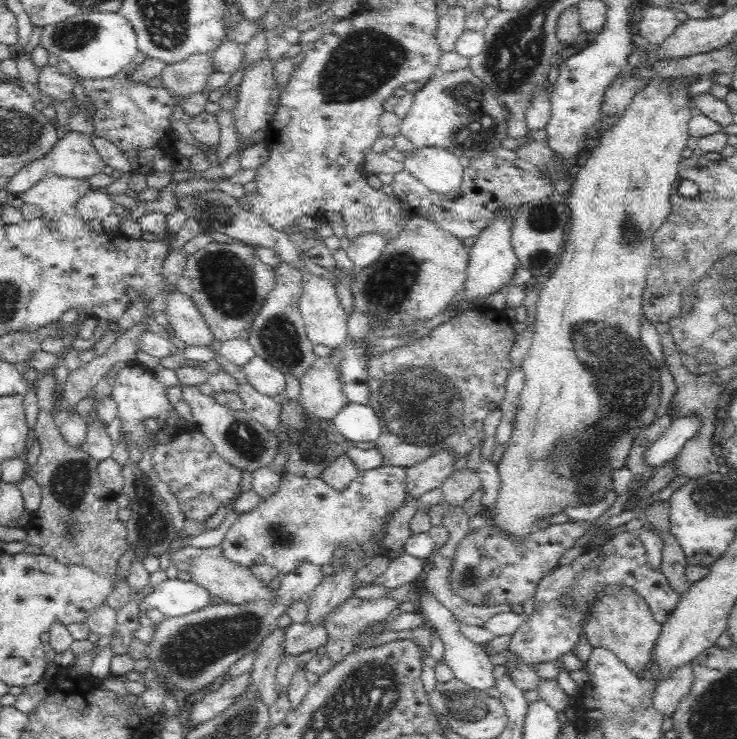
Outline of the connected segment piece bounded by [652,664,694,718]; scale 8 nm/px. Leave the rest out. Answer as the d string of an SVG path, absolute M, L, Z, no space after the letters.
M684 664L684 666L676 667L671 675L658 686L654 686L652 703L664 715L664 718L673 715L680 699L690 690L692 676L694 673L692 673L691 664Z

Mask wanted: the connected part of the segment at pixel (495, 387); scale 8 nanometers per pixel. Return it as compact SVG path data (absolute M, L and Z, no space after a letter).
M479 306L457 315L455 320L448 320L448 322L439 324L427 335L420 337L418 340L413 340L410 344L394 347L389 351L383 351L376 356L372 356L370 362L368 362L368 389L370 389L368 405L374 408L376 414L382 420L381 435L376 442L377 449L382 453L382 465L392 465L407 469L426 460L431 454L442 449L450 451L454 455L454 460L457 460L466 454L469 455L469 452L472 452L476 444L482 443L484 437L484 419L491 410L499 408L505 395L506 381L513 368L510 360L510 351L512 350L514 340L516 340L516 334L513 324L509 322L509 318L504 310L496 310L490 306Z

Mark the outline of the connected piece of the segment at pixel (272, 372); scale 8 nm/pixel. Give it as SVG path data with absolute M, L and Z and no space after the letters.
M256 354L243 366L242 372L247 382L264 396L274 397L285 390L284 375Z

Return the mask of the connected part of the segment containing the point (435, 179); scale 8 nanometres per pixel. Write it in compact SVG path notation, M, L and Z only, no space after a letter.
M437 147L415 149L406 154L406 171L436 194L446 194L461 186L463 167L450 151Z

